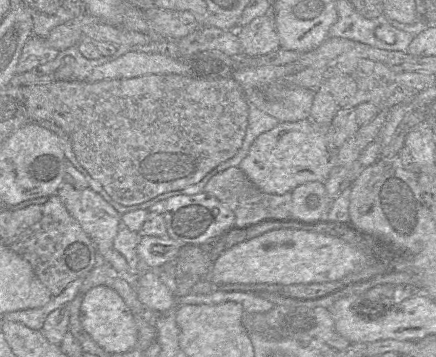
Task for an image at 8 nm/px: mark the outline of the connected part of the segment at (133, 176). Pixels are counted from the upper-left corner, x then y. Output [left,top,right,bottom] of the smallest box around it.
[22,74,249,206]

